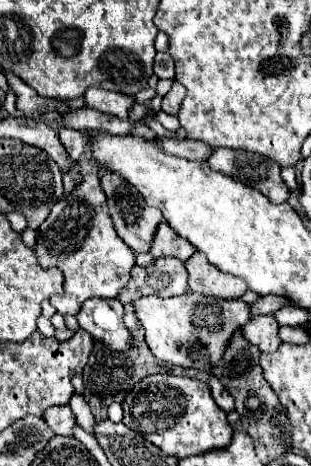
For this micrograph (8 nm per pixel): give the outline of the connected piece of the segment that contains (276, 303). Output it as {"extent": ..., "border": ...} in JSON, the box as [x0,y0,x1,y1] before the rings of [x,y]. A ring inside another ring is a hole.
{"extent":[252,296,294,316],"border":[[[262,296],[258,302],[252,304],[252,316],[274,314],[276,310],[280,310],[284,306],[294,306],[294,304],[292,304],[292,300],[288,302],[288,298],[284,298],[284,296]]]}

